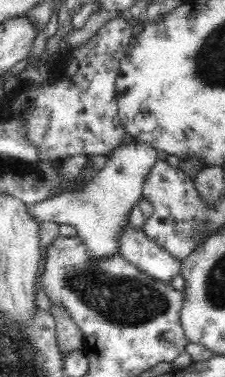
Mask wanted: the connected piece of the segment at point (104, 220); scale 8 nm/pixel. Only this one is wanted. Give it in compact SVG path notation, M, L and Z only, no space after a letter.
M134 140L133 143L115 148L109 155L104 168L97 172L90 186L72 194L57 194L28 205L28 215L39 225L43 222L70 224L77 230L77 235L84 241L87 251L94 258L106 258L118 253L118 236L122 234L122 224L130 216L132 206L142 197L143 181L146 172L157 161L156 151L146 143Z

